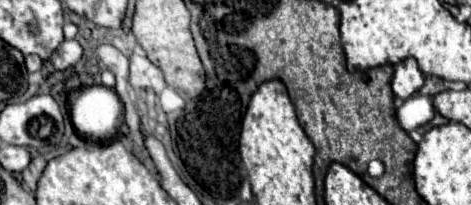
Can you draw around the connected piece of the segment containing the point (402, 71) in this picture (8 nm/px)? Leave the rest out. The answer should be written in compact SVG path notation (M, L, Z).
M406 58L396 66L394 80L392 80L392 90L398 98L406 100L414 96L424 84L424 74L420 72L418 64L414 58Z

